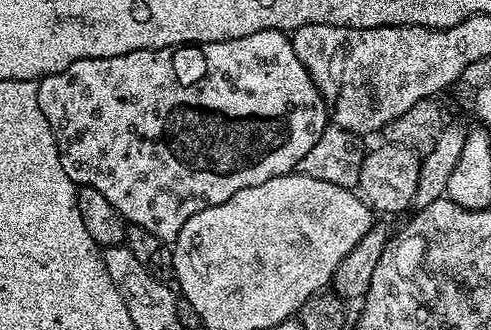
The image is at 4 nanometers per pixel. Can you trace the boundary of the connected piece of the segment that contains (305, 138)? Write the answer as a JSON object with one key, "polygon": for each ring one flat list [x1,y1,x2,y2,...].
{"polygon":[[260,30,251,36,212,42,211,44,187,44,173,48,141,48,128,54,120,54,116,58,92,58,77,60,68,66,68,70,60,70,51,76,43,76,37,81,38,105,54,132,54,140,58,143,58,157,64,174,75,186,85,186,92,190,100,190,112,206,126,219,127,225,148,230,148,234,156,234,156,238,172,242,184,230,184,222,192,218,192,214,200,214,200,210,208,210,208,206,220,206,220,202,228,202,232,194,240,190,248,190,248,186,260,186,260,182,268,182,274,176,288,176,297,169,300,158,316,146,320,134,328,127,326,103,320,90,312,82,308,70,296,58,294,41,285,32]]}

